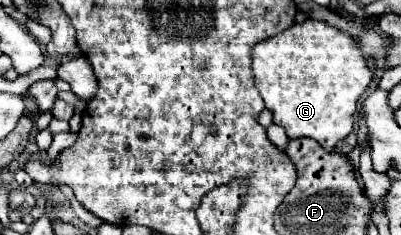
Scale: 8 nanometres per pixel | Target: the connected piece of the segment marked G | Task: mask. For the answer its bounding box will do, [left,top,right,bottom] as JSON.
[253,18,373,152]

